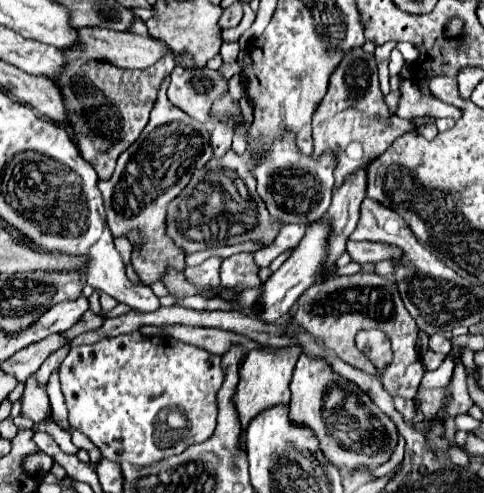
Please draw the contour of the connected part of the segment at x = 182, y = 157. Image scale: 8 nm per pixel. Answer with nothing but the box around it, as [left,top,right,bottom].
[99,78,211,286]

